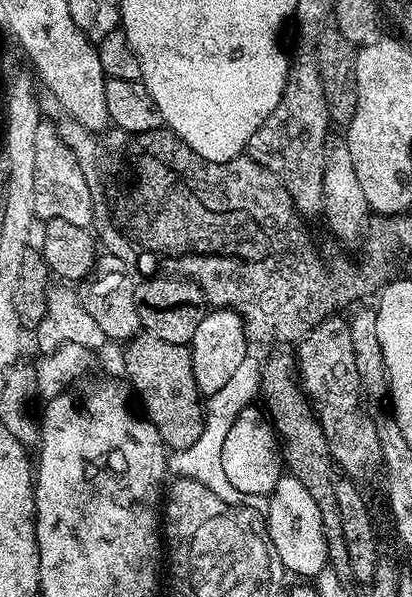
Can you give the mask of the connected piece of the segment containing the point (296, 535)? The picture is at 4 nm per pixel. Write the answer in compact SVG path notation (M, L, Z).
M283 475L266 498L265 520L267 538L271 541L274 556L299 579L314 579L320 571L328 568L327 540L321 527L321 511L310 497L309 491L290 475Z

